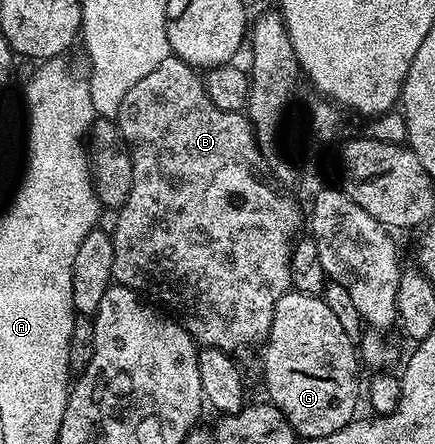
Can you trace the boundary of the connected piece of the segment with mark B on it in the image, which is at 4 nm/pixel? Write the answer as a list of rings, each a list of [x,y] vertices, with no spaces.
[[[170,54],[167,58],[163,58],[163,62],[159,62],[159,66],[155,66],[155,70],[151,70],[151,74],[147,74],[147,78],[135,82],[135,86],[127,90],[127,98],[123,98],[119,106],[115,123],[124,137],[129,156],[133,160],[133,173],[137,176],[137,184],[131,182],[129,197],[120,208],[118,225],[111,233],[114,244],[113,280],[141,294],[150,292],[151,295],[158,296],[167,307],[174,308],[178,312],[176,315],[180,323],[185,325],[185,329],[198,345],[218,348],[230,354],[237,354],[240,348],[245,348],[248,344],[260,345],[269,335],[277,300],[283,298],[283,294],[291,288],[289,267],[293,242],[298,235],[297,227],[301,224],[301,212],[297,209],[292,195],[287,194],[284,200],[277,200],[277,196],[273,196],[273,191],[269,192],[274,185],[271,183],[265,188],[265,185],[270,182],[268,179],[265,179],[262,184],[257,184],[257,179],[253,180],[253,170],[250,165],[245,165],[243,160],[249,148],[251,152],[251,141],[254,139],[248,115],[241,112],[224,112],[215,106],[208,96],[204,79],[199,75],[198,69]]]

